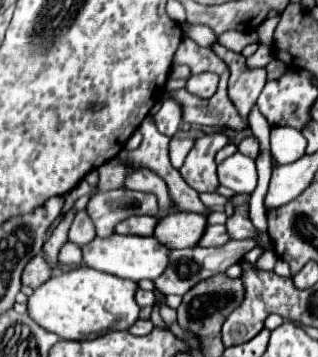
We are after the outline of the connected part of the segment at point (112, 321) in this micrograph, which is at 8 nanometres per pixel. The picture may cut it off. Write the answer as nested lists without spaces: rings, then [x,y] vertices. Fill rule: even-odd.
[[[79,270],[53,276],[39,286],[27,300],[27,314],[43,330],[57,334],[61,340],[91,340],[111,330],[127,330],[139,318],[139,306],[133,300],[135,282],[91,270]]]

